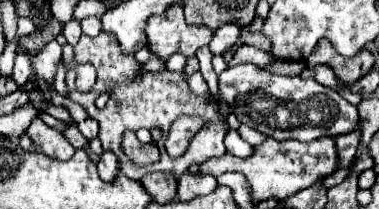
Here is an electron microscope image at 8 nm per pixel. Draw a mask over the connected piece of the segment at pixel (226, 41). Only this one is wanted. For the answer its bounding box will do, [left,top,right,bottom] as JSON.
[210,24,240,54]

